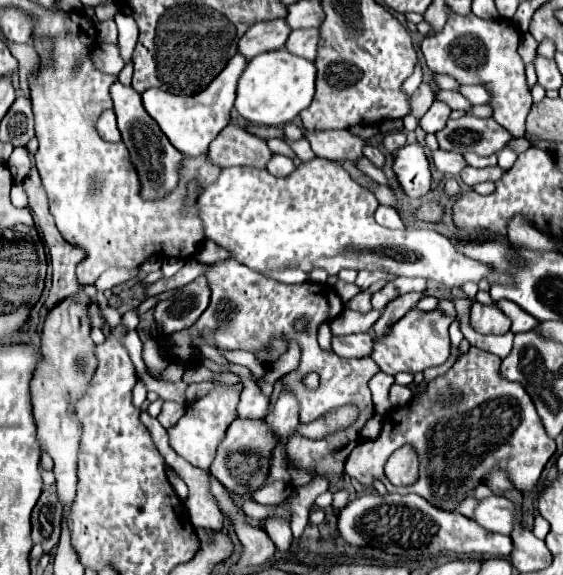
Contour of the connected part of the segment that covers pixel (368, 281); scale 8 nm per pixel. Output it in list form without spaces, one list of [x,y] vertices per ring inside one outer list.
[[[358,272],[356,284],[358,284],[362,290],[366,290],[366,288],[370,288],[374,282],[380,282],[380,280],[390,282],[390,280],[394,280],[394,278],[396,278],[394,274],[386,274],[386,272]]]

